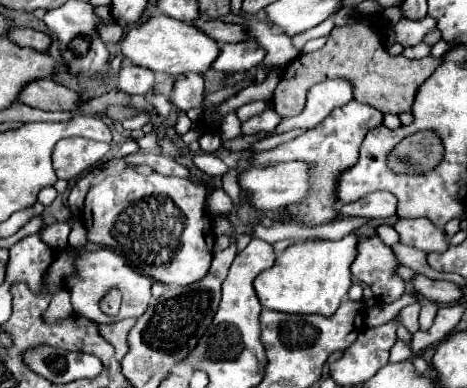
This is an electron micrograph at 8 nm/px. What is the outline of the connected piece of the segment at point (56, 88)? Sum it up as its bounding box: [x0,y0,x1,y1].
[19,79,81,111]

